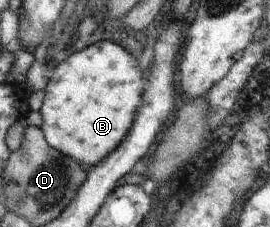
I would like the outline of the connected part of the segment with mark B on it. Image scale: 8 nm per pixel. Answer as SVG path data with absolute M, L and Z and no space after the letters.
M107 40L96 42L90 46L79 45L67 59L59 62L50 70L49 79L45 86L45 95L43 95L43 104L40 109L42 125L47 143L81 163L89 165L99 165L105 157L109 157L111 151L119 147L119 143L127 137L135 113L141 105L141 63L129 52L125 51L115 43L107 43Z

